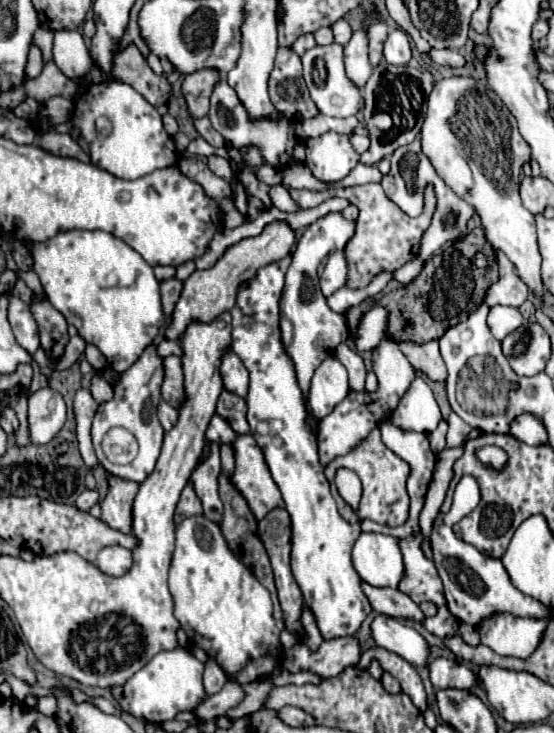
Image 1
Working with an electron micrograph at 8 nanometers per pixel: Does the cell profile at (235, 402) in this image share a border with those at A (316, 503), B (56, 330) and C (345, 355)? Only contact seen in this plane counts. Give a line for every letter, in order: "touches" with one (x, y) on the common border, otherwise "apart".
A: touches (245, 415)
B: apart
C: apart

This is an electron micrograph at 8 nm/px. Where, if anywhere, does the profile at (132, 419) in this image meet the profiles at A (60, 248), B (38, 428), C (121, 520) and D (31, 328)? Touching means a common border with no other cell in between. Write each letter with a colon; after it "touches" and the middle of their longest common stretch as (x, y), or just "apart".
A: touches (137, 358)
B: apart
C: touches (124, 479)
D: apart

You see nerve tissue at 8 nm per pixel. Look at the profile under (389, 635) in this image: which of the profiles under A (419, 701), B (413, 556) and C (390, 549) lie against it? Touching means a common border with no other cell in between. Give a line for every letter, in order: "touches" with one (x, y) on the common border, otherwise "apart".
A: touches (397, 655)
B: apart
C: apart

